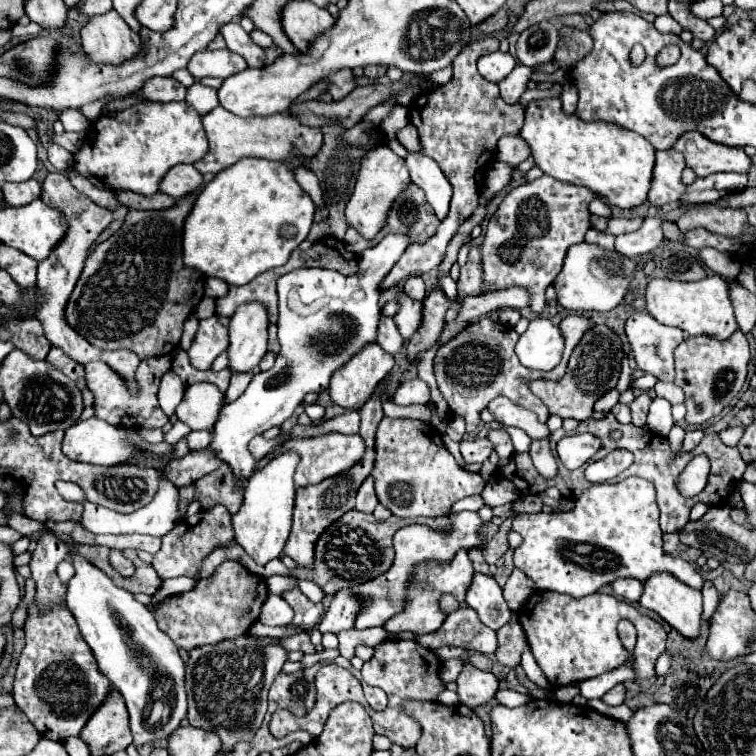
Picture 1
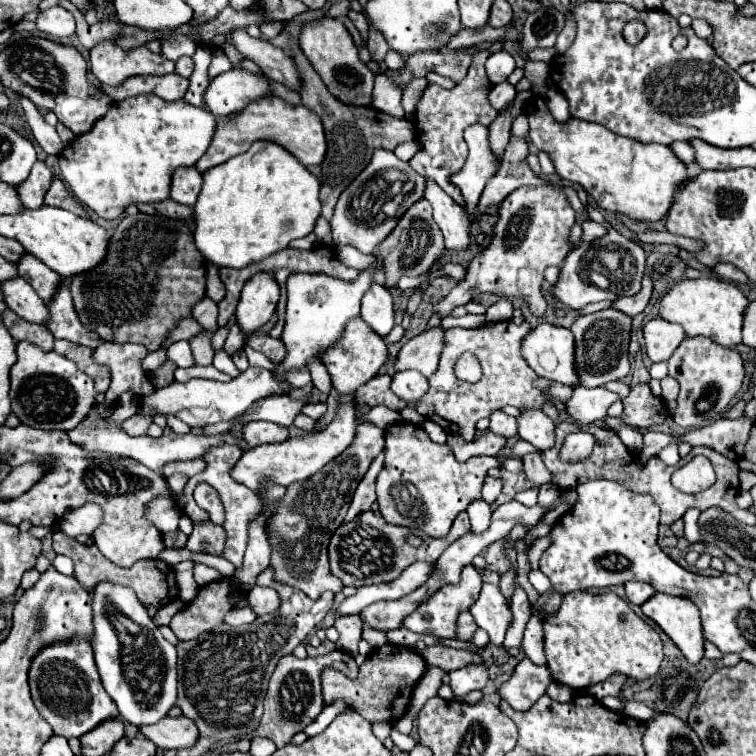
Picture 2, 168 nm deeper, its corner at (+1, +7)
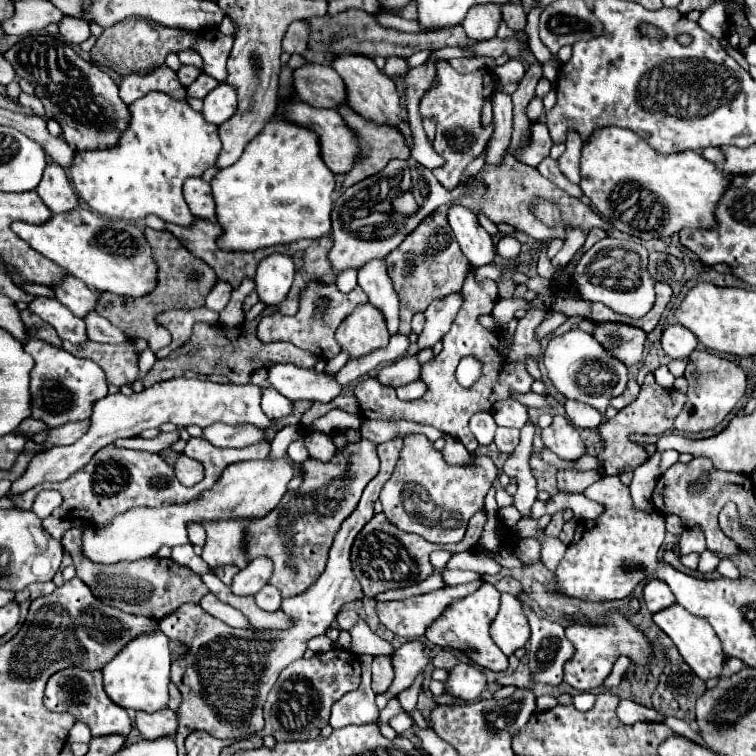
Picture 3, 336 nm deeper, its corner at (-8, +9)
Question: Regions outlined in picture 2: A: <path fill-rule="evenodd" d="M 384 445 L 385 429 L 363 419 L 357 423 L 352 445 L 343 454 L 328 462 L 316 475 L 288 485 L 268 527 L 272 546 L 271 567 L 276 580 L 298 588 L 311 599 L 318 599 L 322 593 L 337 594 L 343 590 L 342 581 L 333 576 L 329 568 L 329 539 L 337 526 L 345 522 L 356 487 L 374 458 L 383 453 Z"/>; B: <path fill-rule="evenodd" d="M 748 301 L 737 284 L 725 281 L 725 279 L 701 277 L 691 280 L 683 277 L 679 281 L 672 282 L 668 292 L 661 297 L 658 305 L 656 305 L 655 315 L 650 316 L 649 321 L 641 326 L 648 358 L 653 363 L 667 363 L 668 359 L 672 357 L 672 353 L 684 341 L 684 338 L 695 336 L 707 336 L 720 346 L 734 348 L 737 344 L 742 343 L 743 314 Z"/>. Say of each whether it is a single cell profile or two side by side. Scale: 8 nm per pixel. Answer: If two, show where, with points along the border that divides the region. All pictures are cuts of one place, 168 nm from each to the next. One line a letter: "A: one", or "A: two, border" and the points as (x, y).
A: one
B: two, border (655, 315), (677, 323), (684, 330), (686, 337)

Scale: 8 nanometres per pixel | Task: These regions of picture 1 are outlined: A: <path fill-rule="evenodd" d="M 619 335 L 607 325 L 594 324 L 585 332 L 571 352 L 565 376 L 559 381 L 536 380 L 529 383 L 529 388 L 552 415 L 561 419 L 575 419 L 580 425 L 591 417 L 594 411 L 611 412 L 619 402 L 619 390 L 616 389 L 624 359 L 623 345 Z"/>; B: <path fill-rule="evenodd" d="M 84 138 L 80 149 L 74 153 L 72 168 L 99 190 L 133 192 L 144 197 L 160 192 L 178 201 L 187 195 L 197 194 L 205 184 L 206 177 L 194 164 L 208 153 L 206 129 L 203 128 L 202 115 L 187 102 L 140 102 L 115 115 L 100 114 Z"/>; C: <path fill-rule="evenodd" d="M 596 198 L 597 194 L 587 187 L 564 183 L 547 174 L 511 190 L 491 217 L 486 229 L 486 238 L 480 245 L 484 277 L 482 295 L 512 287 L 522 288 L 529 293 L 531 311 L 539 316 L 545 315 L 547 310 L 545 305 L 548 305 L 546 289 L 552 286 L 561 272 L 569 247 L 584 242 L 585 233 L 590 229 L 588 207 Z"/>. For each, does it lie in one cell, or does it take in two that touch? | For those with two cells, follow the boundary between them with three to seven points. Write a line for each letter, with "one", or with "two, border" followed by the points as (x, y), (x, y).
A: two, border (615, 388), (605, 392), (593, 404), (594, 410)
B: two, border (193, 164), (179, 163), (172, 167), (159, 181), (160, 191)
C: one

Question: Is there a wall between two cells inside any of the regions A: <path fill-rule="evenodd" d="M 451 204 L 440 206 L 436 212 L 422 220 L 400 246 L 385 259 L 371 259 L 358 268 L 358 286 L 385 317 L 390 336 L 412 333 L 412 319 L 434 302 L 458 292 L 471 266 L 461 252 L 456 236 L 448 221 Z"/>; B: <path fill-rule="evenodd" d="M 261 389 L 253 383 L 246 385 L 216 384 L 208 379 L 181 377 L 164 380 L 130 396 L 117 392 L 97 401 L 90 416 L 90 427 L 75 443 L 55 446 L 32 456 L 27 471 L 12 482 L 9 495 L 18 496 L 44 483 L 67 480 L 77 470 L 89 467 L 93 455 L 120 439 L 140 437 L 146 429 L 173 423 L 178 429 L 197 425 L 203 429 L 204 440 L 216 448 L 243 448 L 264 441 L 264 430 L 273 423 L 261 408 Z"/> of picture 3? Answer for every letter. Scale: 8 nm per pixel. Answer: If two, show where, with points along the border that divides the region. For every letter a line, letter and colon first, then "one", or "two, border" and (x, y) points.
A: two, border (384, 259), (386, 273), (398, 300), (398, 332)
B: two, border (203, 429), (210, 424), (221, 422), (230, 424), (250, 423), (263, 430)

